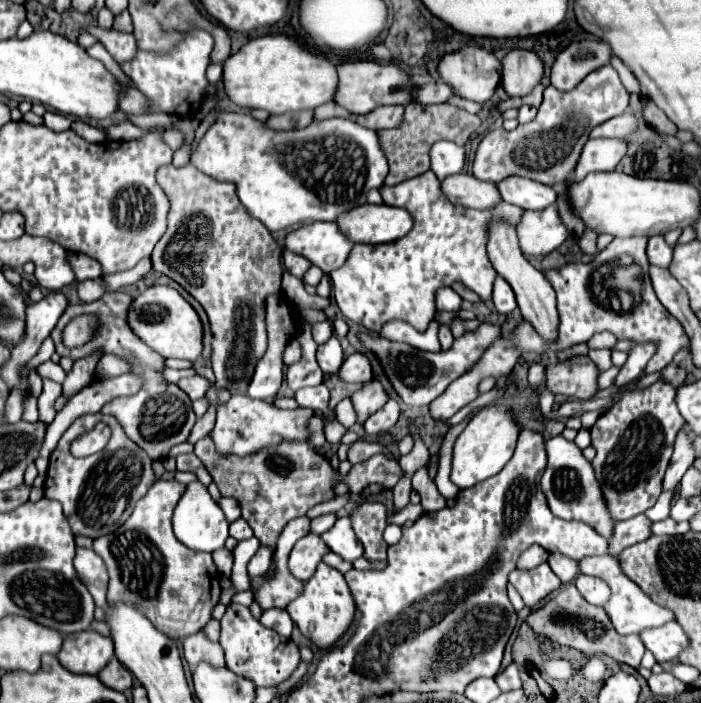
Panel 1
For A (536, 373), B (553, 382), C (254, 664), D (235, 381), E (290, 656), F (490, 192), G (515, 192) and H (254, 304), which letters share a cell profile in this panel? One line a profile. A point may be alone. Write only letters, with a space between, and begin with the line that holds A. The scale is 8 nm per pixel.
A
B
C E
D H
F
G

